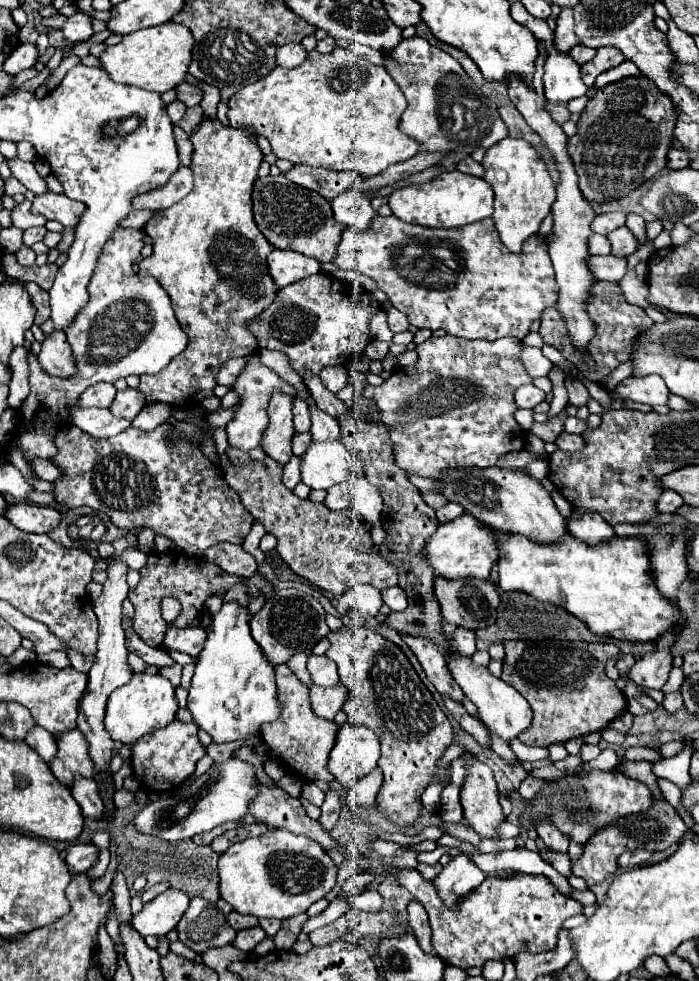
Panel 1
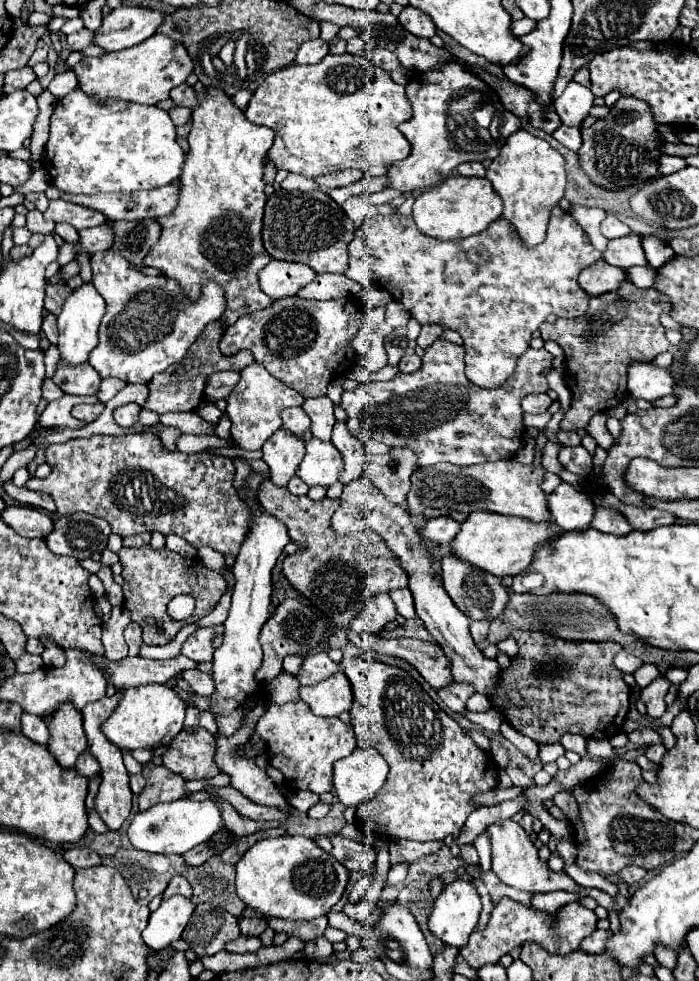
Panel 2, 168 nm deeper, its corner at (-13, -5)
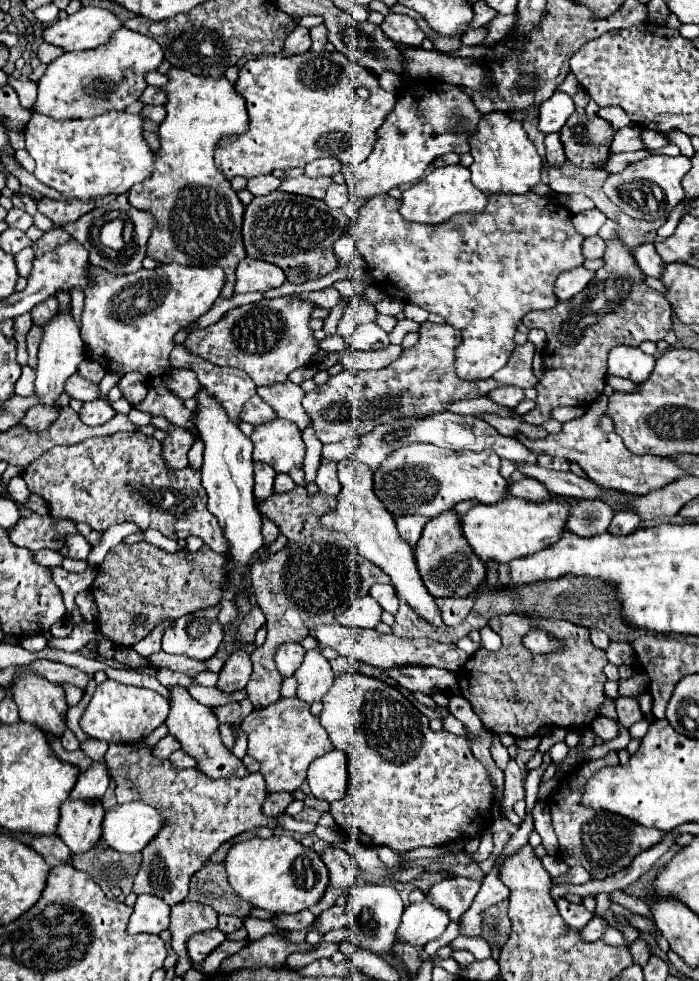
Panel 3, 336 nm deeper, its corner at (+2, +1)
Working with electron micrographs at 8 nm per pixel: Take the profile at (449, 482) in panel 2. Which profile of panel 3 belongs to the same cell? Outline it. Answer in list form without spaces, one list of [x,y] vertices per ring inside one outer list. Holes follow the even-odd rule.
[[[409,444],[397,448],[373,472],[375,496],[395,518],[405,514],[435,518],[463,500],[495,504],[507,496],[507,484],[509,482],[499,474],[499,456],[493,456],[493,452],[447,450],[433,444]]]

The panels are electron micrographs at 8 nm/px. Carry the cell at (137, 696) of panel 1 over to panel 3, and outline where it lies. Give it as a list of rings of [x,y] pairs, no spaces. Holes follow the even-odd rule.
[[[105,680],[97,684],[79,724],[89,738],[105,742],[133,742],[147,738],[159,724],[165,722],[167,714],[169,714],[169,700],[163,698],[161,694],[147,688],[125,686],[115,680]]]

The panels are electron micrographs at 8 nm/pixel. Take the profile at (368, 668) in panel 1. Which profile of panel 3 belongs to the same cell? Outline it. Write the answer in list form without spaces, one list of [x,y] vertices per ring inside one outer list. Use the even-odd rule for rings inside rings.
[[[343,674],[333,682],[329,692],[323,696],[323,712],[319,718],[321,718],[321,726],[329,732],[329,740],[333,744],[333,748],[343,750],[349,758],[349,780],[351,780],[351,784],[347,786],[345,796],[341,800],[333,802],[331,810],[329,810],[335,824],[347,835],[348,830],[356,830],[356,834],[359,832],[369,836],[369,840],[374,846],[389,846],[393,852],[409,852],[409,850],[421,848],[421,846],[445,846],[451,842],[481,836],[491,826],[491,822],[493,822],[493,816],[491,816],[491,808],[493,808],[491,776],[489,776],[487,768],[469,752],[469,740],[465,740],[465,736],[455,736],[455,734],[445,732],[445,730],[433,732],[429,728],[429,720],[417,708],[413,708],[413,704],[393,686],[387,686],[381,680],[361,676],[361,674]]]

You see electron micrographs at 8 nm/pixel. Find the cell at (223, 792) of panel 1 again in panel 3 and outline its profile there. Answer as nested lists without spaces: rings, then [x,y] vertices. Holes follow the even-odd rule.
[[[141,802],[115,804],[105,812],[101,840],[117,852],[141,852],[157,830],[161,830],[161,812]]]

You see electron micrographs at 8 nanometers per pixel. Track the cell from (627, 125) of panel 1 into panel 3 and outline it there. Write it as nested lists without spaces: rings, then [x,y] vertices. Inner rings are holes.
[[[577,112],[569,116],[559,132],[567,160],[579,168],[597,168],[609,156],[613,134],[615,130],[603,118],[587,116],[583,122],[583,114]]]

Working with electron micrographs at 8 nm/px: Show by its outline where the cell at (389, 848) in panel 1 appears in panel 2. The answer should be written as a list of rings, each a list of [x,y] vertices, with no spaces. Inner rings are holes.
[[[342,834],[328,836],[332,840],[332,854],[338,862],[342,862],[350,872],[368,872],[376,862],[376,850],[366,844],[360,844],[358,840],[344,838]]]

